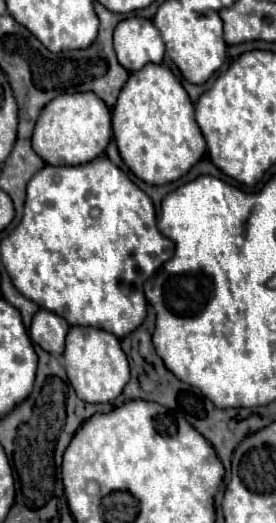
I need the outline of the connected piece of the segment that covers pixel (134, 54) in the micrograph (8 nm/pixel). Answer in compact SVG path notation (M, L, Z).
M141 17L121 21L113 35L117 61L133 73L147 63L163 63L165 45L157 27Z

